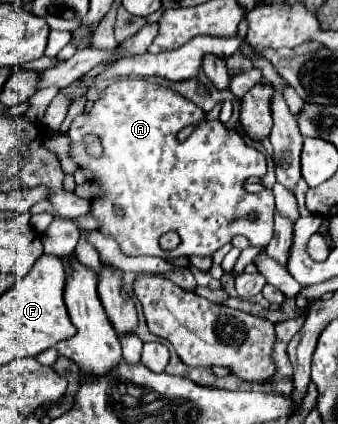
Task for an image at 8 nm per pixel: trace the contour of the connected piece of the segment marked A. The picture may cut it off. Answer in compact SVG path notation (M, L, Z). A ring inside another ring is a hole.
M123 78L101 94L101 98L95 102L89 114L79 114L71 124L69 138L71 138L71 154L75 162L81 168L91 168L97 174L95 180L103 186L103 194L101 194L103 198L97 196L91 202L91 212L101 224L101 232L105 236L115 238L123 254L129 256L149 254L161 258L177 258L177 256L193 256L193 254L211 256L217 248L227 244L235 234L243 234L251 242L251 246L259 246L259 248L265 248L271 242L273 238L271 218L275 212L273 192L265 190L265 192L249 194L243 190L245 178L265 176L267 172L265 154L247 146L243 138L237 134L237 130L227 130L225 124L221 124L219 120L203 122L203 118L205 112L193 102L179 96L177 92L163 86L155 86L147 80ZM191 124L195 124L195 130L185 142L179 142L177 140L179 130ZM87 134L99 136L99 142L103 146L103 154L97 160L89 160L89 154L85 150L83 138ZM115 206L123 210L123 218L113 218ZM251 210L257 210L259 214L255 222L249 222L247 218ZM169 230L175 230L181 236L181 244L175 250L161 250L159 238Z

